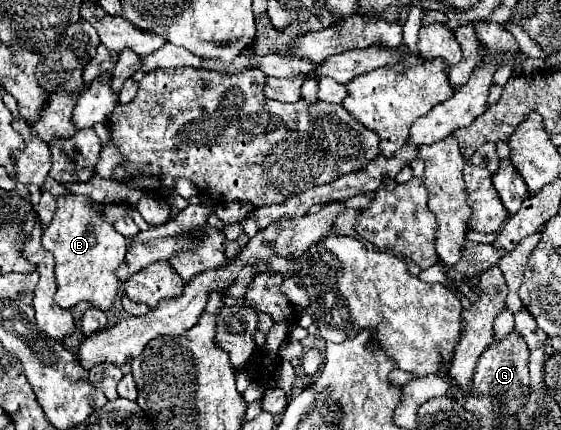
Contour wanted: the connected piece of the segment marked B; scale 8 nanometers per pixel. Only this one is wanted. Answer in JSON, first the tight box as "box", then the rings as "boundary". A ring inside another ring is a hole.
{"box":[43,194,127,310],"boundary":[[[75,194],[57,198],[53,222],[43,230],[43,248],[55,258],[55,302],[61,308],[73,308],[79,302],[91,302],[99,310],[109,310],[113,306],[119,290],[115,268],[123,262],[127,238],[115,232],[113,224],[103,220],[93,200]]]}

